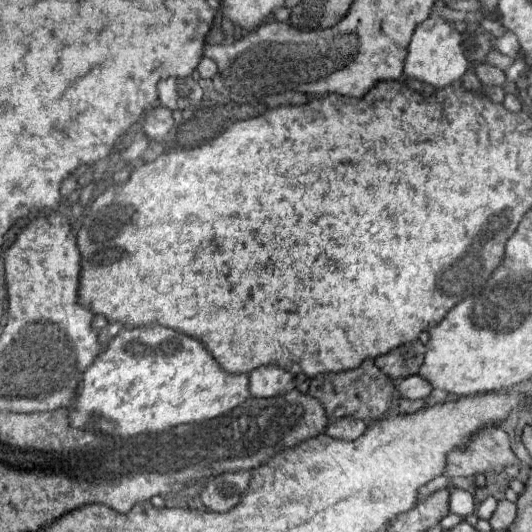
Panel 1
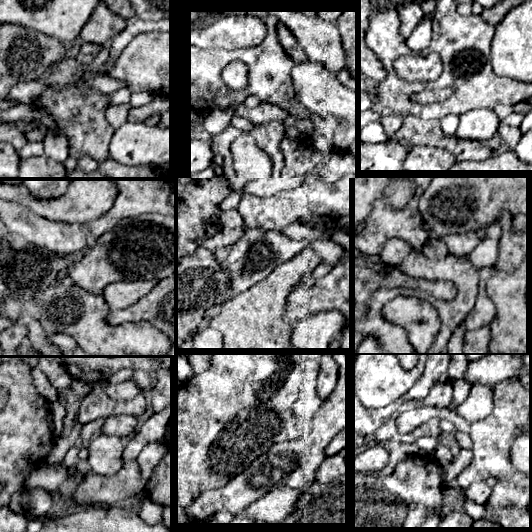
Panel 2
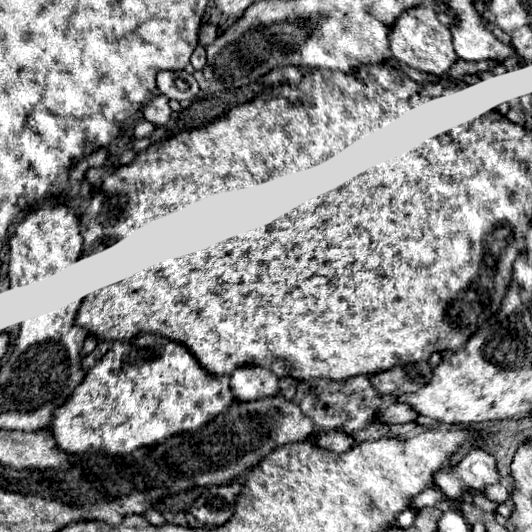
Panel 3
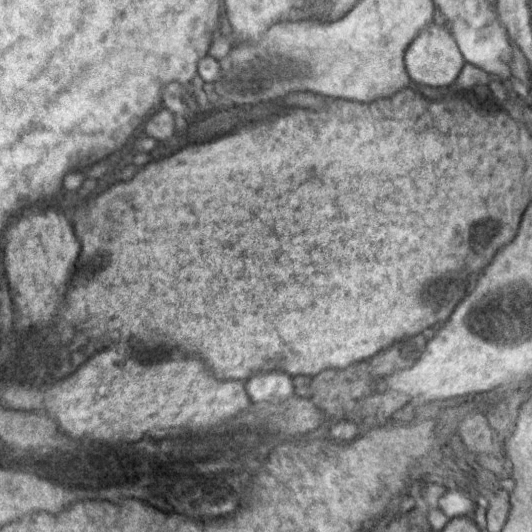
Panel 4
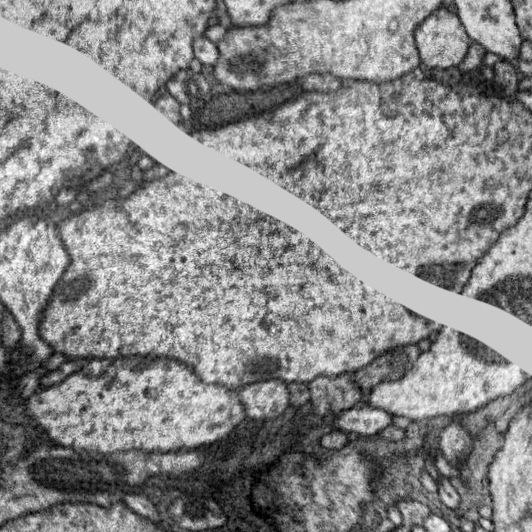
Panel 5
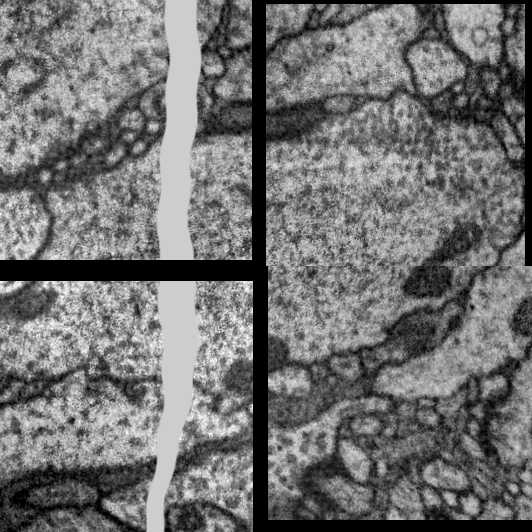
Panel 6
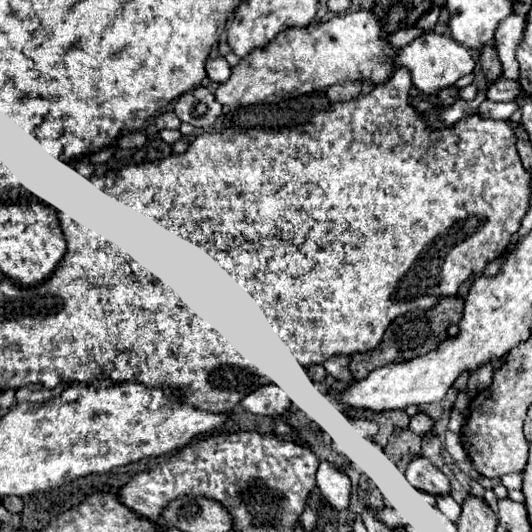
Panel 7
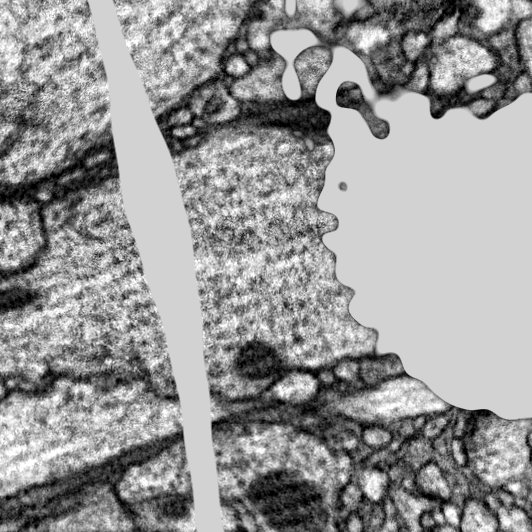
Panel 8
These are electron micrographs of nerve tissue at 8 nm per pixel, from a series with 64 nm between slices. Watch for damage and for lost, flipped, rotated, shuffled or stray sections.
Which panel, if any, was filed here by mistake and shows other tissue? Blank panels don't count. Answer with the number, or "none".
2

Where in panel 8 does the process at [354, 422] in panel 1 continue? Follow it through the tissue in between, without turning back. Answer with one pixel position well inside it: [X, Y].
[377, 437]

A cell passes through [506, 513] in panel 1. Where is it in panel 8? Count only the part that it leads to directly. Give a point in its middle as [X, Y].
[517, 524]

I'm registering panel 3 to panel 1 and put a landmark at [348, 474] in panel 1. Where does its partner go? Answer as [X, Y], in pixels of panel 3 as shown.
[337, 487]

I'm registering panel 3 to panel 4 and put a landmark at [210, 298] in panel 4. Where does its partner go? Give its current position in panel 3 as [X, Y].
[204, 298]

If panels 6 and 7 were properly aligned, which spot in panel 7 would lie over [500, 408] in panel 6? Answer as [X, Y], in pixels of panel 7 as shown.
[486, 410]

